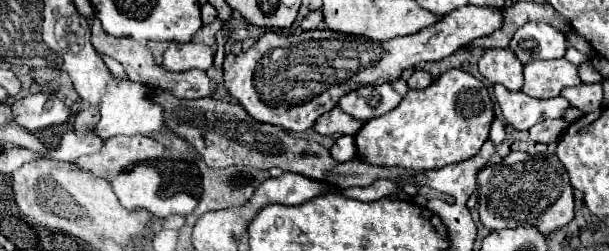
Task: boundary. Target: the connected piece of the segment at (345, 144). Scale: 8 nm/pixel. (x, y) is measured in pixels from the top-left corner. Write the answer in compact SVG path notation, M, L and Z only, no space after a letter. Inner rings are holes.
M350 135L340 137L340 139L334 143L334 147L332 147L332 157L334 157L336 161L340 161L340 163L350 161L352 157L356 157L356 143L354 143L354 137L350 137Z

